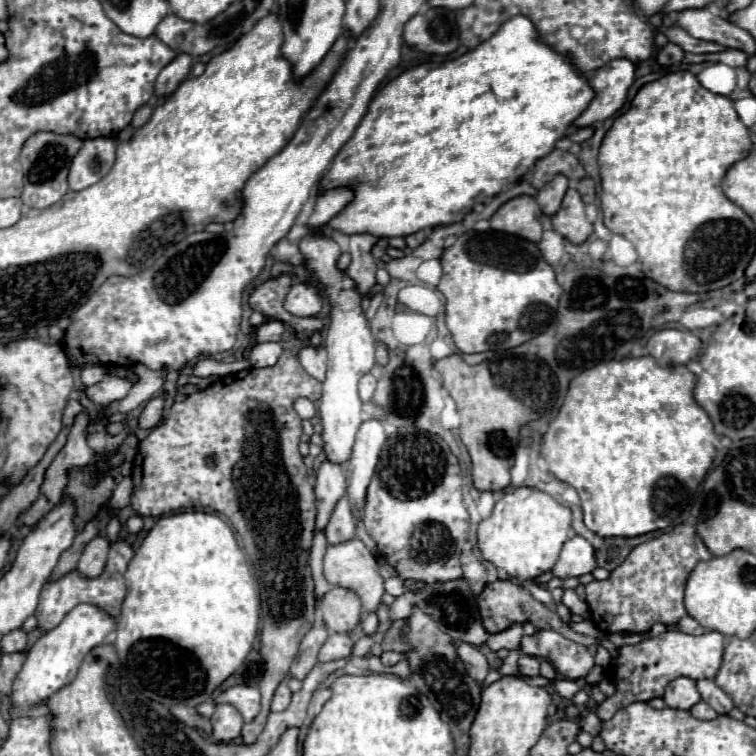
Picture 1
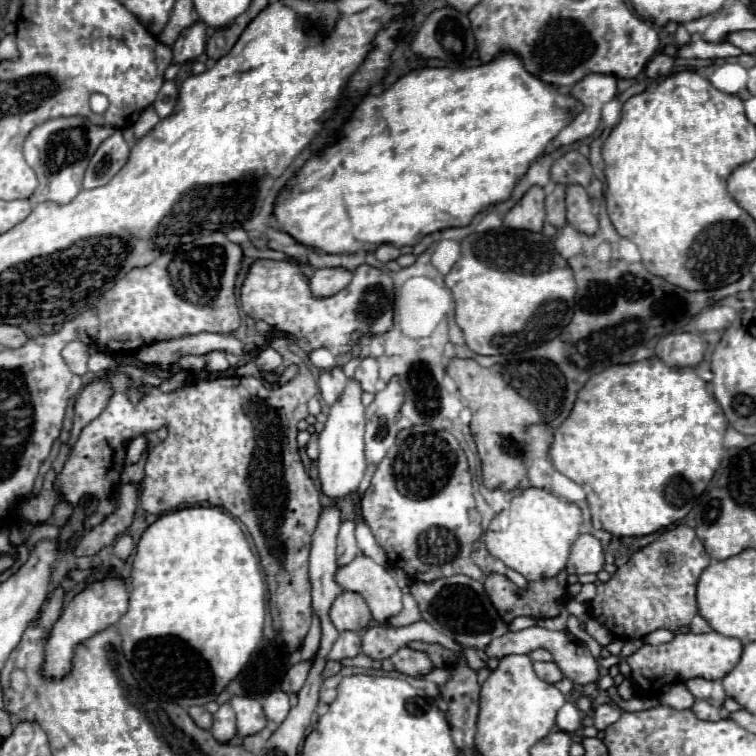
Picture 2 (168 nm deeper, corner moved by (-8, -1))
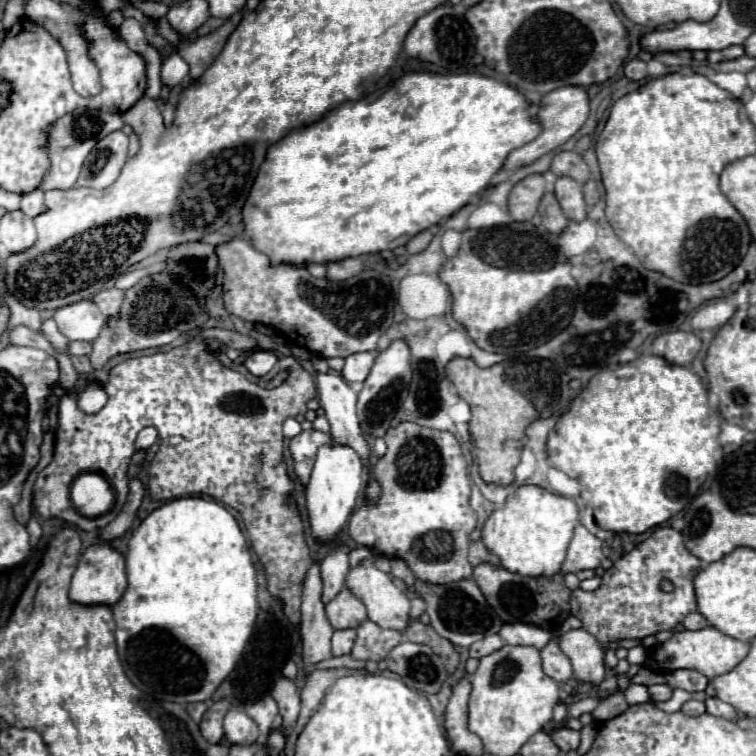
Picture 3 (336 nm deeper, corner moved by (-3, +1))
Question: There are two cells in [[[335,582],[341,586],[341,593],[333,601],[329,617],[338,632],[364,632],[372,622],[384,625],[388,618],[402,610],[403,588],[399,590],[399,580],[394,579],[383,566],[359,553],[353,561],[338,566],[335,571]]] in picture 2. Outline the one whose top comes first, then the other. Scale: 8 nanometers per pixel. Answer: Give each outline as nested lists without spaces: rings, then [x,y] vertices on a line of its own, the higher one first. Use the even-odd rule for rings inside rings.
[[[359,553],[348,564],[338,566],[334,577],[335,582],[341,586],[342,591],[355,591],[363,596],[375,624],[384,625],[388,618],[402,610],[403,588],[399,590],[399,586],[397,586],[397,583],[400,584],[399,580],[397,578],[393,580],[393,576],[383,566],[362,553]]]
[[[341,591],[333,601],[329,617],[338,632],[364,632],[373,619],[369,607],[361,594],[355,591]]]

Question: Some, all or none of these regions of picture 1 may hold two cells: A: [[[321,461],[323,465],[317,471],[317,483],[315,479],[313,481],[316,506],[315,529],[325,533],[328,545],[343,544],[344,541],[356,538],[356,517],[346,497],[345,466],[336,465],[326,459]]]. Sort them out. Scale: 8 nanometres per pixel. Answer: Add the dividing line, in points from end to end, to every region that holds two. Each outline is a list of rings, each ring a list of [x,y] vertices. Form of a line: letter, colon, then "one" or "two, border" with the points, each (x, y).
A: two, border (345, 496), (334, 505), (328, 522), (323, 529), (324, 531)

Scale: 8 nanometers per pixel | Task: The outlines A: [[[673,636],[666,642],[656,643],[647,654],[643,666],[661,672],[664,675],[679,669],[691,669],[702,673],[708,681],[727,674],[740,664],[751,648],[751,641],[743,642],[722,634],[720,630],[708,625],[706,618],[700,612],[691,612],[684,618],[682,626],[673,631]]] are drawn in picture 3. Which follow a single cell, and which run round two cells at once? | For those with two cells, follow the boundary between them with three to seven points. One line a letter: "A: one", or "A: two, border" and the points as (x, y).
A: two, border (708, 625), (694, 630), (681, 627)

